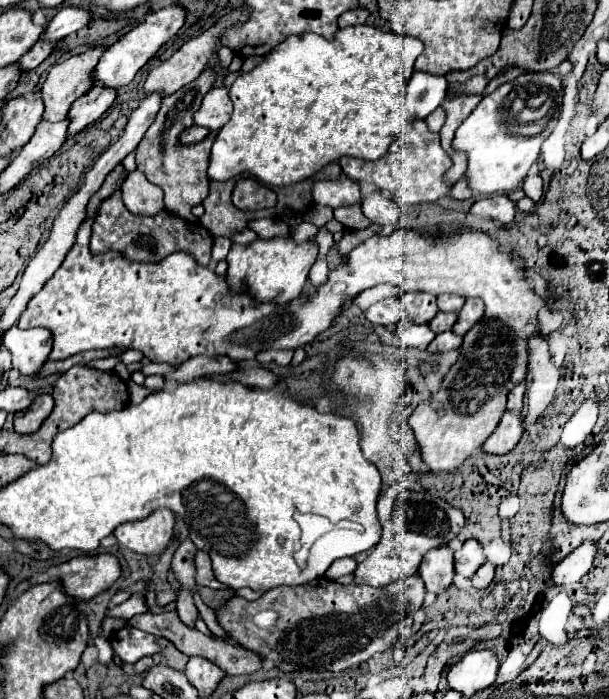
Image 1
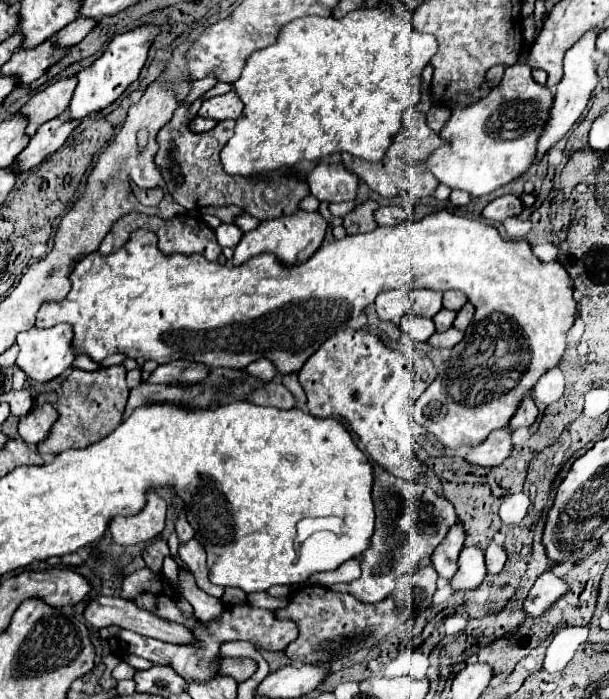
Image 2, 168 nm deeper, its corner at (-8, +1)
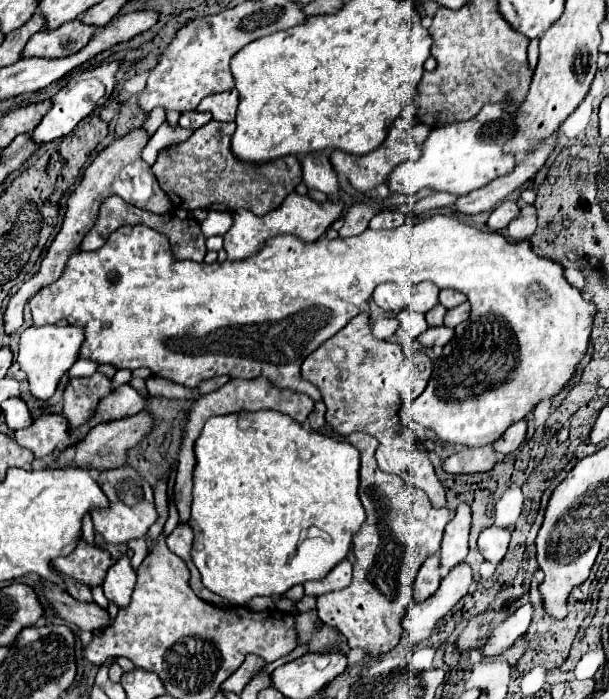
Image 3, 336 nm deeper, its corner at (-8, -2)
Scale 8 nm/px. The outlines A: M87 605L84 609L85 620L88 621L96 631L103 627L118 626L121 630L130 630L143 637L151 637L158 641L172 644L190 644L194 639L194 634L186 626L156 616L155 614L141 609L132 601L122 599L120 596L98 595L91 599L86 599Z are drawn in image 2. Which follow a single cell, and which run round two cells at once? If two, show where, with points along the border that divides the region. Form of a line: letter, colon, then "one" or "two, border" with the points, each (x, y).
A: one

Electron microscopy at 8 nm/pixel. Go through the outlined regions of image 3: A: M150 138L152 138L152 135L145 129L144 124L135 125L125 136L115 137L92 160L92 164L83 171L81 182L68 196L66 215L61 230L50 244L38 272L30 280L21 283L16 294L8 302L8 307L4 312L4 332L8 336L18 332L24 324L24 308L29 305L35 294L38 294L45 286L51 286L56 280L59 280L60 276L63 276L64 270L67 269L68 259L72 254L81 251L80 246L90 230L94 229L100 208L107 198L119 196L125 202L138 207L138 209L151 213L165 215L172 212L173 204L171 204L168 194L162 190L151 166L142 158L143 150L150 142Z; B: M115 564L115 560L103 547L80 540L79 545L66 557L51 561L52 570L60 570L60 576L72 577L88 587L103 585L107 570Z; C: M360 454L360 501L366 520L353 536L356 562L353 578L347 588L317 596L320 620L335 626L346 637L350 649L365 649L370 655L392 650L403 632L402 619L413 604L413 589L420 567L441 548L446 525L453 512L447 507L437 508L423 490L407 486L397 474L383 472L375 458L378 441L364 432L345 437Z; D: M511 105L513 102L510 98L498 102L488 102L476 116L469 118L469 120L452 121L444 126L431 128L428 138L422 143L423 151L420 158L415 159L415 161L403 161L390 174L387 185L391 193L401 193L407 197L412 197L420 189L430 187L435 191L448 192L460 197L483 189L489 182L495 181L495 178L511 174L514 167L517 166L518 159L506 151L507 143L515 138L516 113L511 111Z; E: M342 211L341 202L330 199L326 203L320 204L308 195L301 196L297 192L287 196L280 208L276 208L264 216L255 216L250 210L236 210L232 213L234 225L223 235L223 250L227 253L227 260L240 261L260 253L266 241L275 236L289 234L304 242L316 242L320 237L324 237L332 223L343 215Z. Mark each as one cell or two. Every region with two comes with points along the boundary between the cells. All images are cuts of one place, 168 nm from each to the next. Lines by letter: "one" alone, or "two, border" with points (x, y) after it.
A: one
B: one
C: one
D: one
E: one

